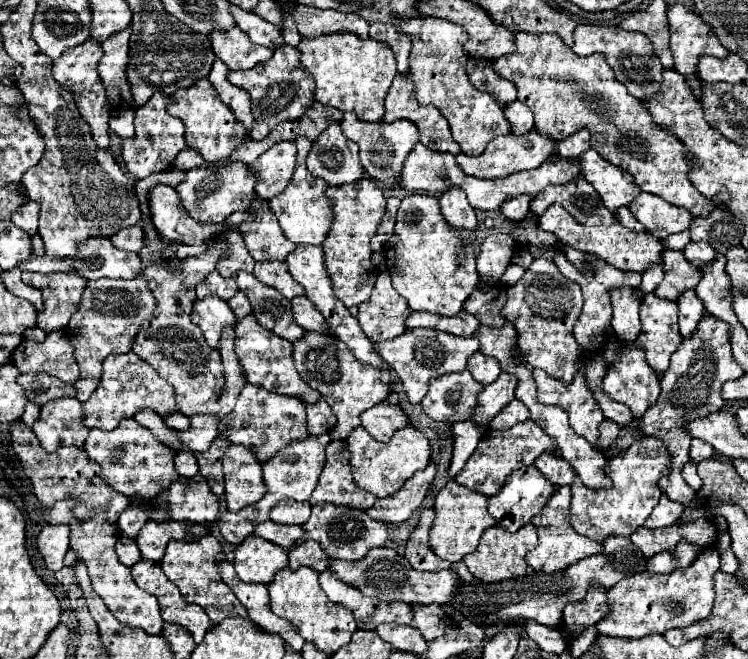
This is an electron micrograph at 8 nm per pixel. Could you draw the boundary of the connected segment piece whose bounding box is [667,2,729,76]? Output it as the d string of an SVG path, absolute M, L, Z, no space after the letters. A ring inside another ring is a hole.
M677 2L667 10L669 32L671 32L671 52L675 58L675 70L683 76L695 74L697 56L711 54L717 58L729 56L729 50L721 46L715 32L701 16L691 12L685 4Z

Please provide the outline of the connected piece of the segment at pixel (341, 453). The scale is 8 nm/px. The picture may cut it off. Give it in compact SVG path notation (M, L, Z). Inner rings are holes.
M345 442L333 444L327 450L327 462L323 466L323 472L319 476L319 484L313 490L309 502L323 504L339 504L339 506L349 506L357 510L367 510L373 506L375 496L371 492L361 490L351 476L351 464L349 464L349 448Z

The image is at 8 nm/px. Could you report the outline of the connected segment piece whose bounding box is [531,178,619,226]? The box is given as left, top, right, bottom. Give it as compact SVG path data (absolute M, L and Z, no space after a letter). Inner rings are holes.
M579 178L577 182L571 182L567 186L549 186L541 194L537 194L531 202L531 210L541 216L549 204L561 204L565 210L571 212L573 218L577 218L585 226L611 226L619 224L615 214L609 212L601 198L597 196L597 190L593 184L589 184L585 178Z

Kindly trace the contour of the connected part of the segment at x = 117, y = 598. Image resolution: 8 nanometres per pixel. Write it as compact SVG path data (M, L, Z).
M63 500L57 502L53 508L45 508L45 520L47 522L63 522L71 526L71 548L77 552L77 556L87 564L91 584L95 592L105 600L107 608L113 612L113 616L127 626L135 626L145 630L147 634L161 636L163 632L163 618L159 614L159 602L153 594L141 590L137 584L133 584L131 568L121 564L117 554L115 554L115 542L117 542L117 532L119 528L115 524L109 524L105 520L105 514L97 514L89 520L77 520L71 514L73 500Z

